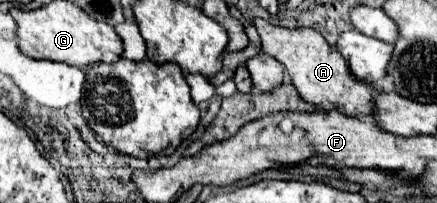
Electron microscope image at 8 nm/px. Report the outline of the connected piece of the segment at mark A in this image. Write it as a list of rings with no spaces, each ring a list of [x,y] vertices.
[[[254,18],[254,26],[262,38],[262,52],[284,64],[302,100],[316,106],[318,110],[338,110],[346,116],[372,114],[372,100],[376,96],[374,88],[356,80],[350,74],[346,60],[332,46],[328,46],[318,32],[312,28],[288,30],[274,26],[262,18]]]

